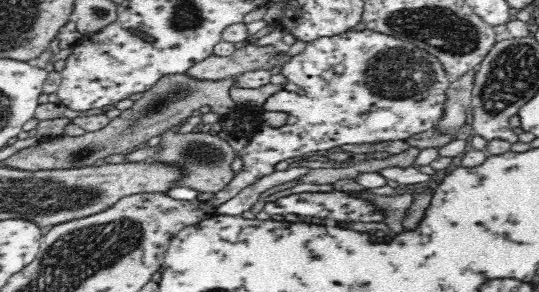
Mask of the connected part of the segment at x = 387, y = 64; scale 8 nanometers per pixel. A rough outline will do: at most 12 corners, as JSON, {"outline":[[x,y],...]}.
{"outline":[[369,29],[307,42],[238,151],[219,206],[279,162],[409,140],[443,120],[450,79]]}

